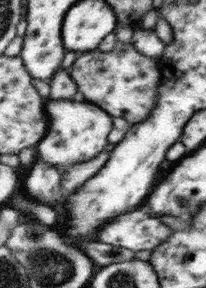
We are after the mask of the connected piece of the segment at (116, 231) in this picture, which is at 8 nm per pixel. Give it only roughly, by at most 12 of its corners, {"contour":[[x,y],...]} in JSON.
{"contour":[[143,210],[107,222],[98,240],[152,250],[171,228]]}

